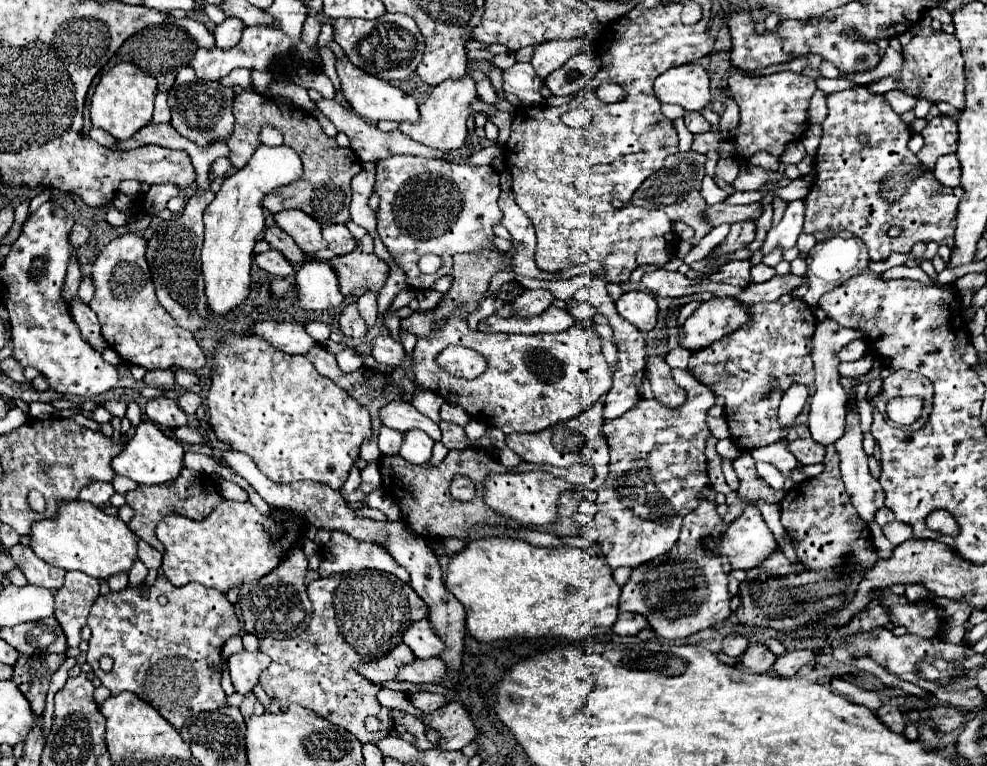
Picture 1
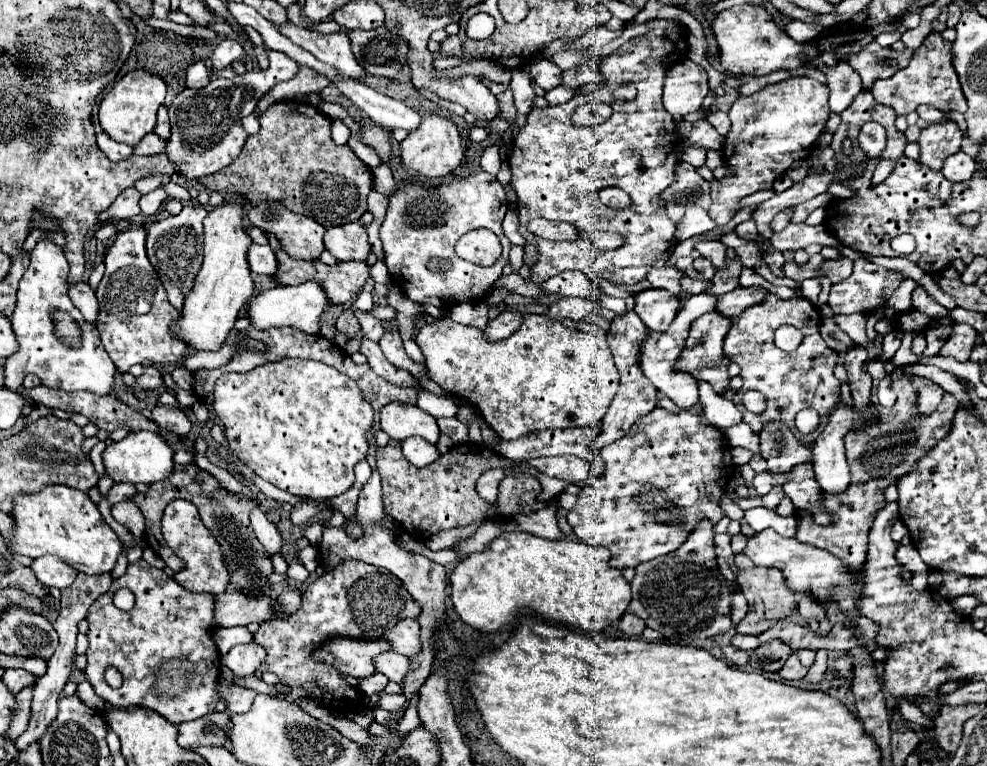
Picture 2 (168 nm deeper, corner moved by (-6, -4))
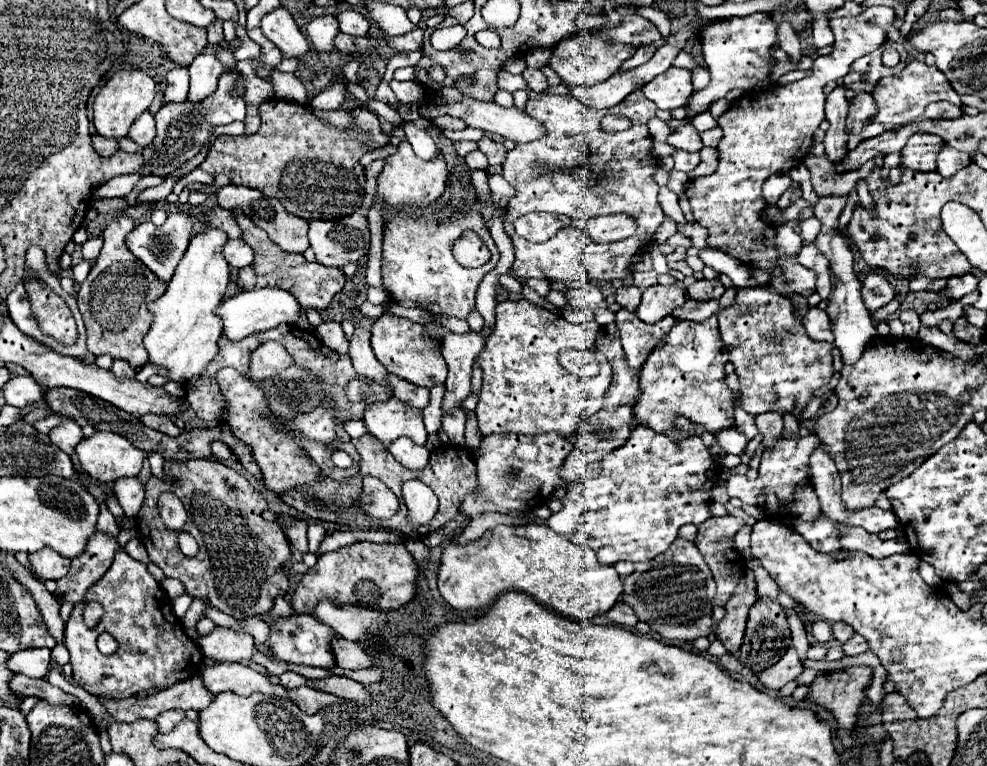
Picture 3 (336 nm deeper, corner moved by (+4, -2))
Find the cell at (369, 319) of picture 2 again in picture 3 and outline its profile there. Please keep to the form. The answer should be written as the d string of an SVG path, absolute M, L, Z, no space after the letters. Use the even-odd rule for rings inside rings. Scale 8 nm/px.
M356 328L352 342L350 342L350 350L348 356L352 358L352 364L356 368L356 372L362 378L370 378L380 386L386 386L392 390L392 386L388 384L388 372L384 366L380 366L380 362L376 360L372 348L370 348L370 332L364 328Z

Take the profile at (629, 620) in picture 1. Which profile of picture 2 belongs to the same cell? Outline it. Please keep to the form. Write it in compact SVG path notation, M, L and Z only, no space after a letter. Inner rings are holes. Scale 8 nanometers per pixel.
M624 614L618 622L618 628L626 634L626 636L640 636L642 630L646 628L646 624L642 622L642 618L634 616L634 614Z

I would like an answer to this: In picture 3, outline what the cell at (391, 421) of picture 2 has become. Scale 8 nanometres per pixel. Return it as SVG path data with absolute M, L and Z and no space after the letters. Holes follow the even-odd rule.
M394 396L382 402L372 402L366 408L362 420L368 432L386 446L400 436L408 436L416 444L424 444L428 436L420 410L410 408Z

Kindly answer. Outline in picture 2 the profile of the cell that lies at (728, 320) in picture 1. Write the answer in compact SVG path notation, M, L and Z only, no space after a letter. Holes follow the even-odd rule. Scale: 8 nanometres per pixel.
M712 310L712 312L706 312L702 314L700 318L696 318L692 322L692 328L690 328L690 336L684 344L684 352L680 356L680 362L676 364L676 370L682 370L682 372L688 372L692 374L696 380L706 380L712 384L712 388L720 394L726 386L728 386L728 368L710 368L710 364L720 364L722 358L724 358L724 352L722 352L722 344L724 344L724 336L728 334L730 330L730 318L722 316L720 312Z

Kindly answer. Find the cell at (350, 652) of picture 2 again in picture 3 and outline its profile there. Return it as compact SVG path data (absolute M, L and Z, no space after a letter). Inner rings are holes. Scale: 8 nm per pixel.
M292 614L288 618L276 618L270 622L270 636L266 640L270 652L274 658L282 662L294 662L294 664L304 664L304 666L318 666L318 668L332 668L336 666L334 654L330 650L330 640L338 636L332 632L330 626L320 624L316 618Z

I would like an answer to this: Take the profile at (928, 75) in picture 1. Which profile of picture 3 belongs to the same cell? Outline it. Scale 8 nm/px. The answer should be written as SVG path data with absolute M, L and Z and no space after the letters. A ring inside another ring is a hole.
M912 60L900 76L896 78L882 78L876 86L876 90L872 92L874 102L878 106L876 116L872 116L872 122L878 124L894 124L894 126L902 126L908 124L912 120L916 120L924 108L932 102L940 102L940 100L948 100L954 104L960 104L960 96L956 94L956 90L948 84L948 78L936 68L936 66L926 66L920 60Z

